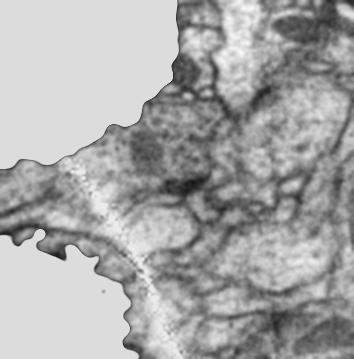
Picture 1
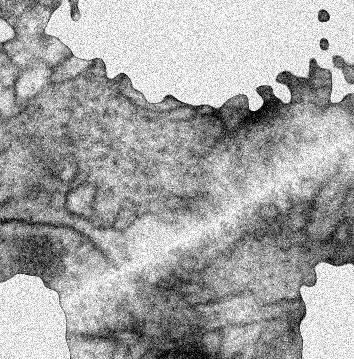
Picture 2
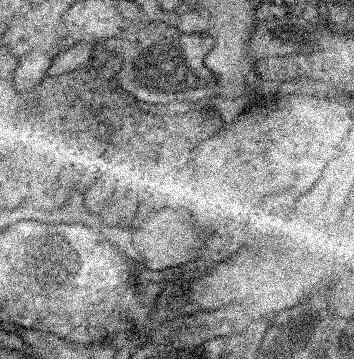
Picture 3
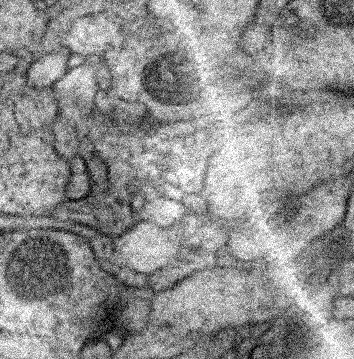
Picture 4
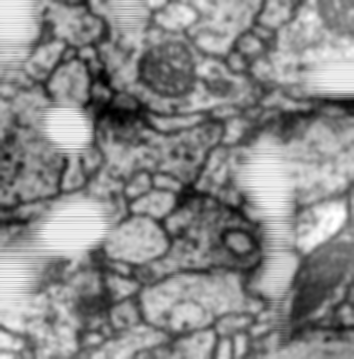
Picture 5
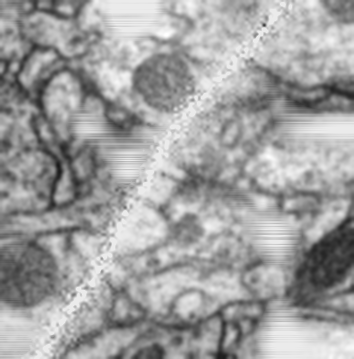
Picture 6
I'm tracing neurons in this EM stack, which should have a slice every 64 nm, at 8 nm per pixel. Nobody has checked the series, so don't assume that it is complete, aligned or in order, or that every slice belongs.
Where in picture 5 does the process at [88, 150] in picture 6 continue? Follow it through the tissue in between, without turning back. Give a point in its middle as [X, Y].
[91, 156]

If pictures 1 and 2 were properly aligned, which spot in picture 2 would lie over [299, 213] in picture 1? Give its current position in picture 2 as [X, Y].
[314, 219]

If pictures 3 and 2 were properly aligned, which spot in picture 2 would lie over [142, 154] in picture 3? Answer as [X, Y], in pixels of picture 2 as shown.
[145, 158]

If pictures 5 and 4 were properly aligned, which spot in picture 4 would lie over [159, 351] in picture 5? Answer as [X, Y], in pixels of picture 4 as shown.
[163, 358]

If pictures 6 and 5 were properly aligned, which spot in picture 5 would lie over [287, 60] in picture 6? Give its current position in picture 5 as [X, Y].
[282, 72]

